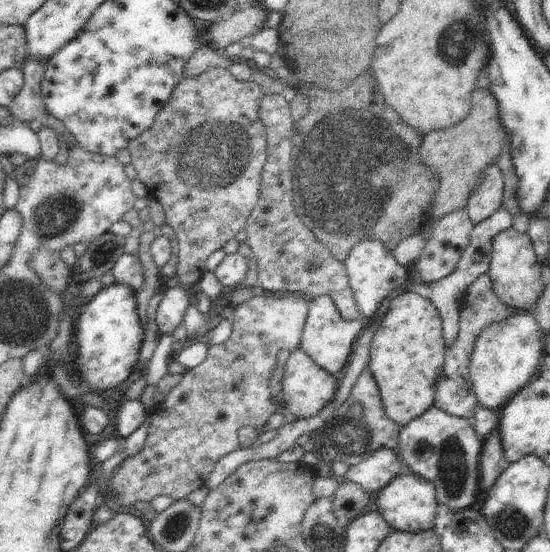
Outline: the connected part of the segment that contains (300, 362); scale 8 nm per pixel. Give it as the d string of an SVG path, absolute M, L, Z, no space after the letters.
M298 348L296 352L290 354L284 369L283 405L294 416L299 419L315 416L328 402L336 398L335 394L338 389L339 377L322 370L304 350Z

